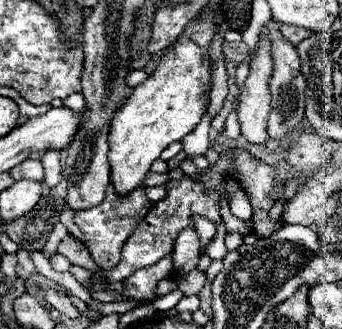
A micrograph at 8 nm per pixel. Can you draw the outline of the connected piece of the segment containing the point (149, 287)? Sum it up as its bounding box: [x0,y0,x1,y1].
[122,254,174,300]

